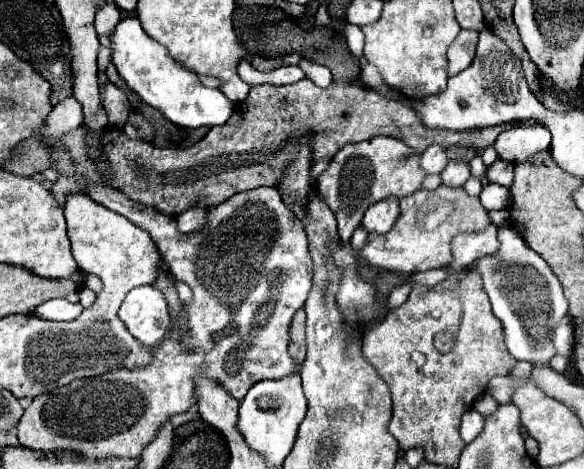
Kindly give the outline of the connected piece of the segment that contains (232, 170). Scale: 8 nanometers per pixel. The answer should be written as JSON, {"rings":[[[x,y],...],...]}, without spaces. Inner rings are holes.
{"rings":[[[304,77],[291,85],[252,87],[248,97],[236,105],[228,123],[212,127],[208,135],[192,147],[158,149],[148,141],[126,137],[124,131],[104,129],[102,151],[112,165],[112,185],[116,189],[138,203],[176,217],[198,197],[212,207],[240,191],[254,187],[278,187],[282,171],[286,171],[286,163],[294,163],[294,155],[298,155],[298,139],[302,139],[302,135],[310,135],[312,163],[330,161],[340,147],[366,141],[376,135],[402,139],[416,153],[422,153],[432,143],[446,148],[472,145],[480,150],[493,145],[497,137],[478,135],[475,130],[472,135],[464,135],[446,129],[428,129],[410,107],[366,89],[360,83],[332,81],[330,87],[322,89]],[[140,167],[144,167],[148,175],[134,179],[140,175]]]}

